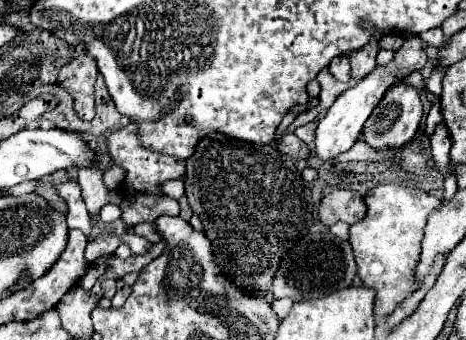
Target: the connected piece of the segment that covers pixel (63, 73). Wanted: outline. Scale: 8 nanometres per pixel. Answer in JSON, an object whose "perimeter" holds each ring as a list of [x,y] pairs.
{"perimeter":[[[82,55],[80,61],[70,61],[58,71],[58,85],[64,87],[74,99],[74,111],[82,121],[92,121],[94,109],[94,81],[98,67],[92,57]]]}

